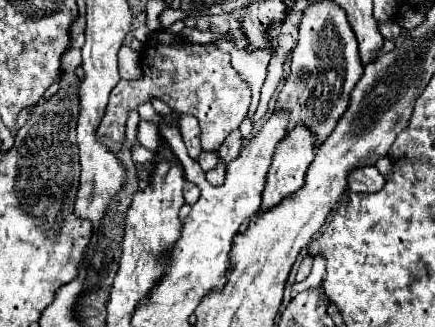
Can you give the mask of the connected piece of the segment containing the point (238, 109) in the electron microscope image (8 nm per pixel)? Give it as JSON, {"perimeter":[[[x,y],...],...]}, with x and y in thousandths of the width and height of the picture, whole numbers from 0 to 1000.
{"perimeter":[[[356,95],[338,125],[333,162],[324,168],[329,235],[315,248],[278,242],[255,278],[241,358],[228,382],[223,413],[251,419],[260,431],[283,431],[287,370],[301,333],[324,315],[347,309],[347,297],[370,303],[393,333],[430,352],[448,352],[462,388],[462,450],[467,462],[499,462],[517,419],[549,394],[568,352],[577,315],[577,272],[549,235],[549,223],[526,193],[526,162],[503,156],[494,138],[430,131],[411,107],[384,95]]]}

